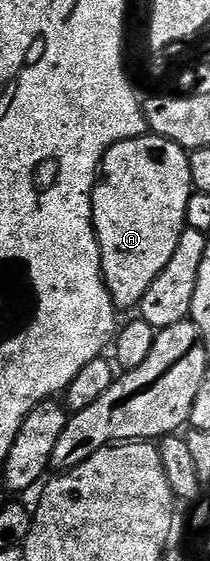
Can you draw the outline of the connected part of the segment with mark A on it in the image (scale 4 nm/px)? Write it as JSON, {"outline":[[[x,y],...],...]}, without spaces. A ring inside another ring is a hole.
{"outline":[[[147,134],[124,142],[116,142],[102,156],[98,183],[94,185],[92,210],[94,233],[102,255],[102,281],[106,283],[114,308],[134,308],[141,305],[148,286],[156,282],[160,270],[168,266],[180,234],[187,227],[188,198],[194,193],[190,152],[163,136]]]}

